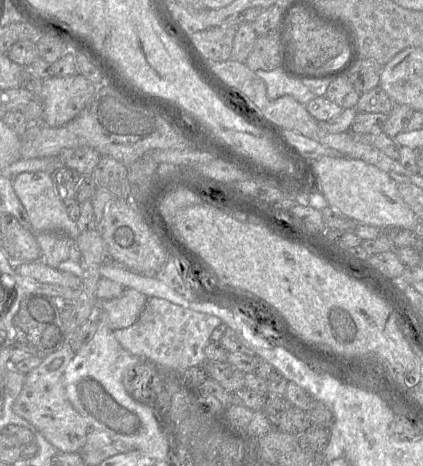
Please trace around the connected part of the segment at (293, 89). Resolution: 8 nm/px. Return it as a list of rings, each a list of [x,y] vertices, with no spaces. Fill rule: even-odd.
[[[280,67],[270,71],[258,70],[255,73],[264,81],[267,97],[270,100],[290,95],[302,105],[306,105],[306,103],[316,97],[304,84],[303,80],[287,76]]]

